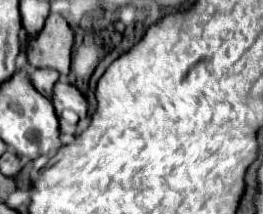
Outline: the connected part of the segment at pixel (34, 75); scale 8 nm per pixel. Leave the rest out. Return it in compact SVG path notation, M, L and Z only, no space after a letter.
M29 67L27 69L27 75L29 75L29 81L31 85L43 95L43 97L51 97L51 89L55 85L55 81L59 79L59 73L53 71L53 69L33 69Z

